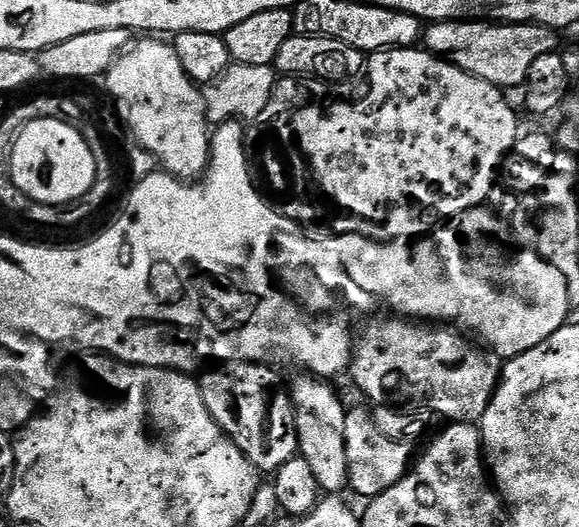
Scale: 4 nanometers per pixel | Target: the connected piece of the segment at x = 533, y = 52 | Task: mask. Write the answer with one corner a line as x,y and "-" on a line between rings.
447,20
432,22
424,30
424,46
437,58
444,58
456,68
468,72
477,78
488,80
494,86
509,88
521,87
526,81
532,63
539,56
553,54
559,49
557,29
539,26
537,22
499,22
497,20

